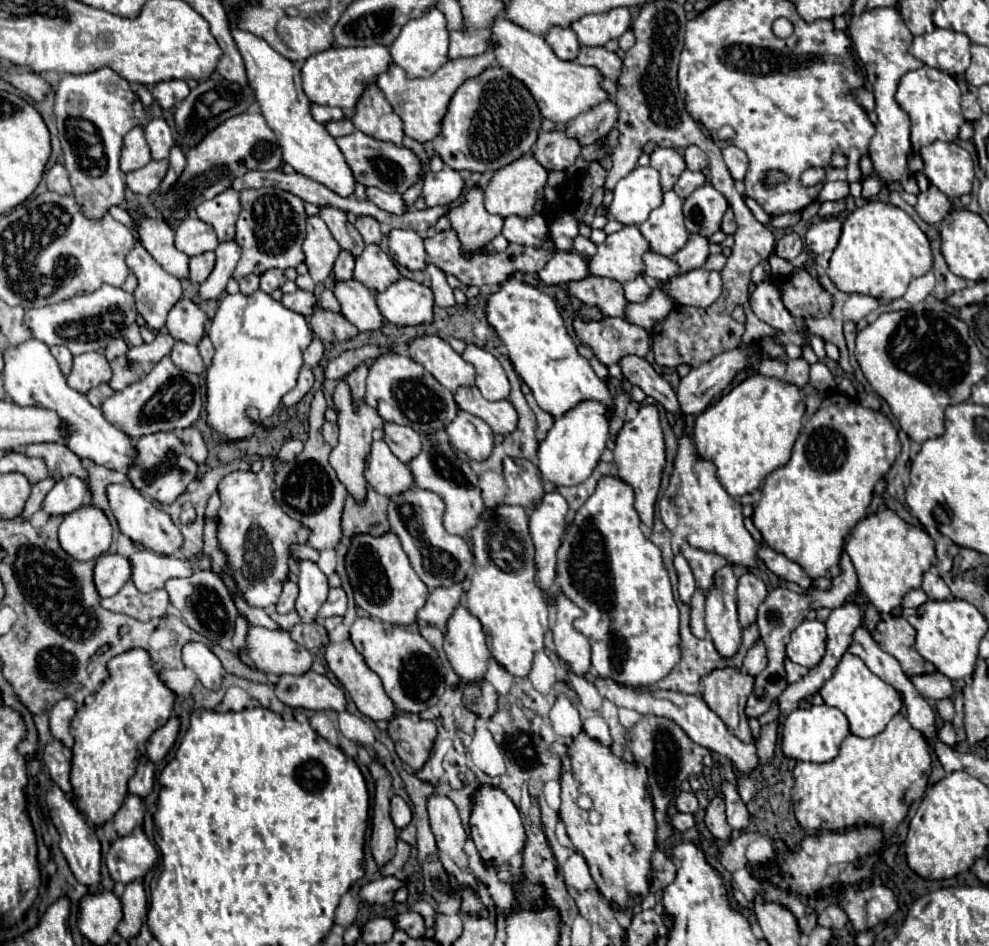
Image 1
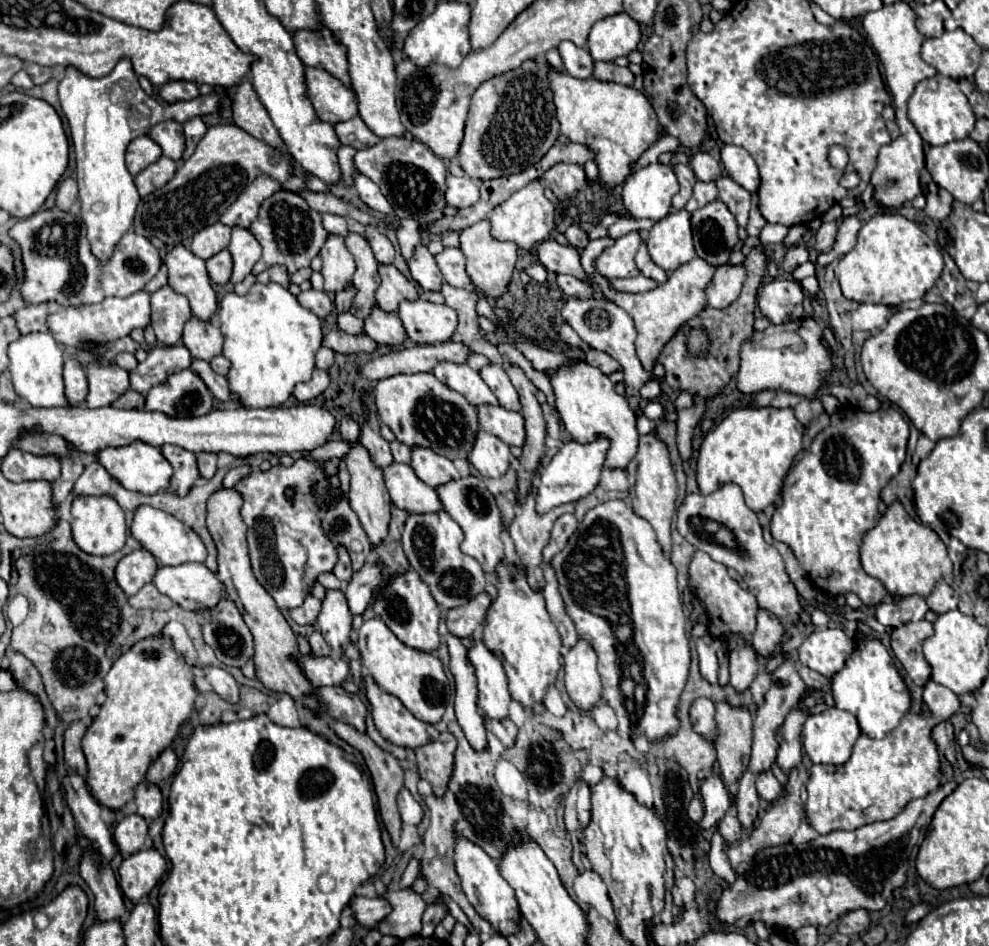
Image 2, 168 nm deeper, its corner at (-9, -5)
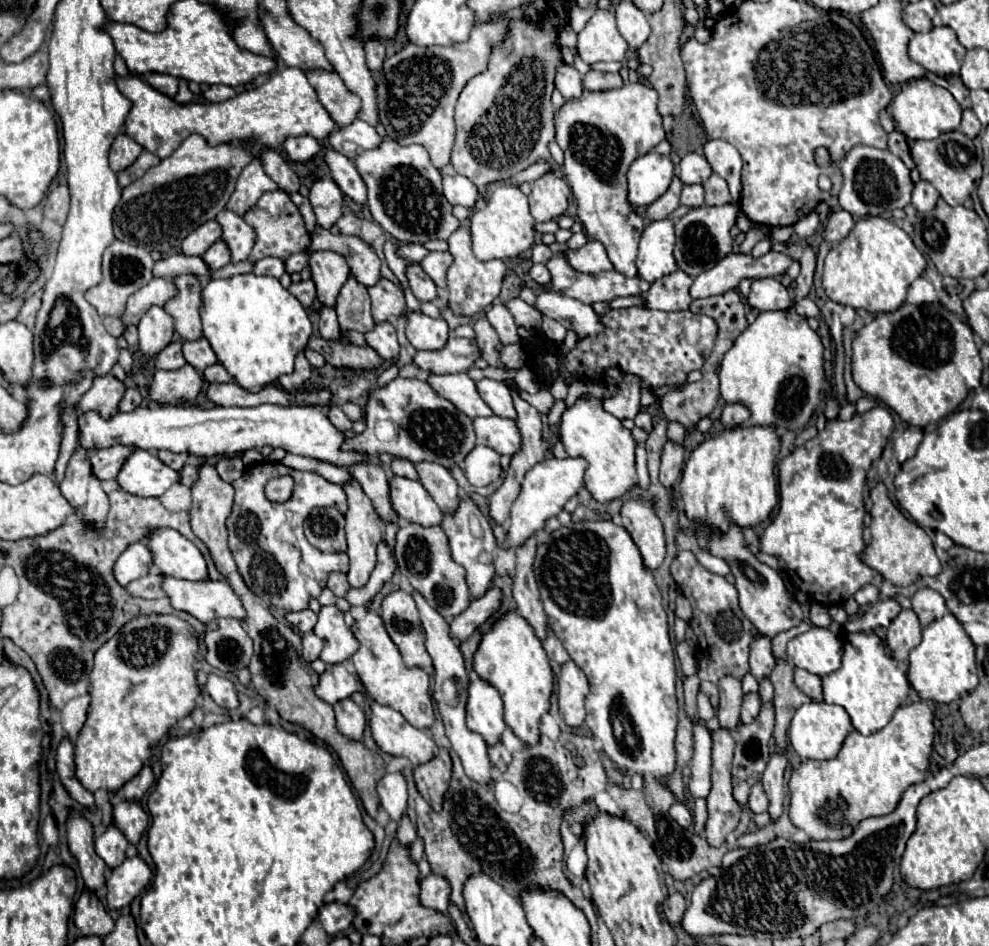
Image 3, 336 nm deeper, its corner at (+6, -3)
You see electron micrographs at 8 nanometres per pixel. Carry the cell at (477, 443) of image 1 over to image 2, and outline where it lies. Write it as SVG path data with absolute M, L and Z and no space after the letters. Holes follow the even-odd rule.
M478 430L468 460L482 476L500 478L510 466L510 448L494 434Z

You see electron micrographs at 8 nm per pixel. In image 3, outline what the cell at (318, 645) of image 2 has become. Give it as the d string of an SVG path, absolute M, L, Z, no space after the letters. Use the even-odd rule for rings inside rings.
M313 632L303 636L303 660L305 662L317 660L319 654L321 654L321 648L323 648L323 640L317 638Z

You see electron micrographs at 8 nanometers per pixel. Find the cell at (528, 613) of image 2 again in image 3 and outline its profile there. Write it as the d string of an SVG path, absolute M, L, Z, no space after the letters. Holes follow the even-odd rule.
M511 610L483 636L473 660L473 668L481 680L489 680L489 684L493 684L501 694L501 700L505 704L505 722L515 732L515 736L525 746L537 744L541 736L541 716L549 712L551 706L553 672L533 628L515 610Z

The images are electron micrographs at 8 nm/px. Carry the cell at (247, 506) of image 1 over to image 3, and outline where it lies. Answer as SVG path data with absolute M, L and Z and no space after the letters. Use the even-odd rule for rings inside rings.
M261 462L245 468L243 476L233 482L235 504L227 518L229 550L237 562L237 570L245 584L267 604L285 608L287 612L301 612L309 608L311 598L319 598L331 572L347 572L347 554L325 554L313 548L303 536L303 522L313 508L334 507L347 512L347 496L341 486L327 482L319 474L299 472L281 462ZM291 474L295 480L293 496L285 502L269 502L265 498L265 484L275 476Z

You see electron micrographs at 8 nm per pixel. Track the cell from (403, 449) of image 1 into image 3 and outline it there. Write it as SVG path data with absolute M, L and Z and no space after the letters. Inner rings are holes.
M417 462L415 468L419 472L419 482L433 496L443 514L453 514L461 502L461 494L451 472L433 462Z

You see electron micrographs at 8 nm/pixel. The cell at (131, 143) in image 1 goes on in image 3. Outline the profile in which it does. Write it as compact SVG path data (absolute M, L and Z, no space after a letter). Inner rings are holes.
M119 134L109 152L111 170L121 172L121 170L129 168L129 164L133 164L141 152L143 152L143 148L135 140L131 140L127 134Z

